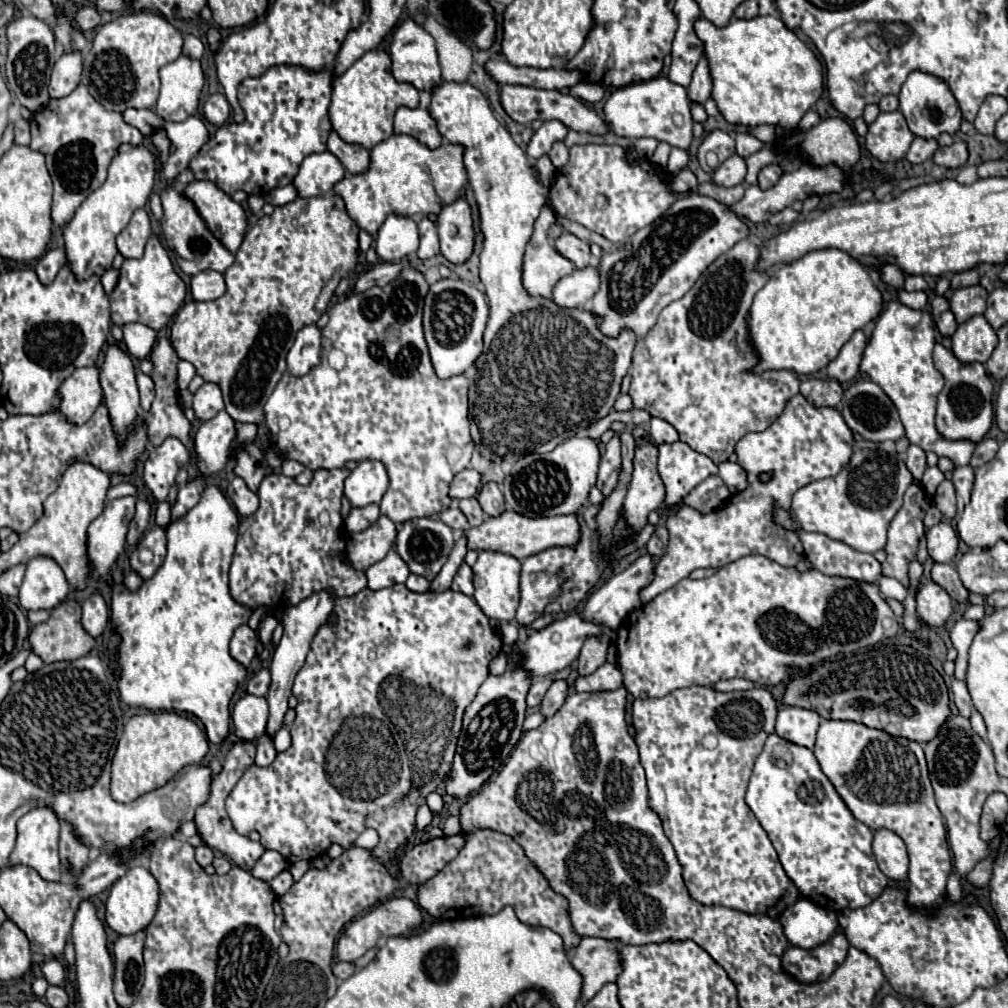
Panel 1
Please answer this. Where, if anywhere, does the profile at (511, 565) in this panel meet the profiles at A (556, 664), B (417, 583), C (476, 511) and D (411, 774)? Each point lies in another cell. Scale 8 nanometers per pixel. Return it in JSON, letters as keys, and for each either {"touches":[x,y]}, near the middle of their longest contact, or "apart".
{"A":"apart","B":"apart","C":"apart","D":{"touches":[479,607]}}

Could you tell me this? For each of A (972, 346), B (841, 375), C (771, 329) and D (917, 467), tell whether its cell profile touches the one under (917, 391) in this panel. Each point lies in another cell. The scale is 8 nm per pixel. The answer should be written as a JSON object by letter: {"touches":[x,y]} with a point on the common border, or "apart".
{"A":"apart","B":{"touches":[862,353]},"C":{"touches":[879,313]},"D":{"touches":[919,446]}}

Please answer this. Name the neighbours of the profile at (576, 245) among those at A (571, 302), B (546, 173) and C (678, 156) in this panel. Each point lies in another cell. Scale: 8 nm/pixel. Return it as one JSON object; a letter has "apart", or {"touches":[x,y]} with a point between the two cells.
{"A":{"touches":[583,268]},"B":"apart","C":"apart"}

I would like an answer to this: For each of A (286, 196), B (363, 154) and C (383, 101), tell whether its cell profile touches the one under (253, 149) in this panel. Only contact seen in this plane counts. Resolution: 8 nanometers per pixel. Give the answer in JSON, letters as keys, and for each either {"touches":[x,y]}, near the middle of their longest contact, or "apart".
{"A":{"touches":[277,187]},"B":{"touches":[327,139]},"C":{"touches":[328,105]}}

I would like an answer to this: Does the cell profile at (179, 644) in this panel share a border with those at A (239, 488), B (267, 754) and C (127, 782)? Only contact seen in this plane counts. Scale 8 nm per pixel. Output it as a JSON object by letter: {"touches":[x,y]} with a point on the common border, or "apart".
{"A":{"touches":[231,503]},"B":"apart","C":{"touches":[165,710]}}

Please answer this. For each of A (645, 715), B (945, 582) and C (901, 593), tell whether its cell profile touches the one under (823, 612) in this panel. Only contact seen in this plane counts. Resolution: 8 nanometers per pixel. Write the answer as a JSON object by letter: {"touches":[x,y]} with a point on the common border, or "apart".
{"A":{"touches":[673,690]},"B":"apart","C":{"touches":[880,592]}}

